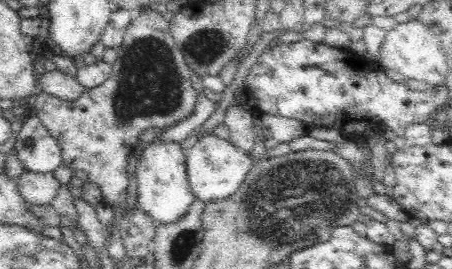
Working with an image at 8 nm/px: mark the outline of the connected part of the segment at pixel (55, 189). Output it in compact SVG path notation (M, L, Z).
M25 171L16 179L18 192L29 205L47 205L61 190L55 172L35 173Z

